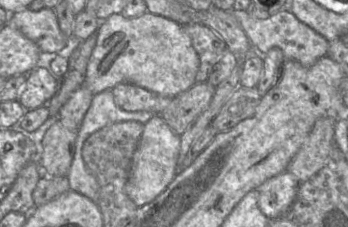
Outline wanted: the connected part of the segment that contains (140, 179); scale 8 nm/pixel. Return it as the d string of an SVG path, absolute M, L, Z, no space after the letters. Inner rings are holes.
M154 115L147 123L132 156L125 192L141 207L162 193L179 171L180 136L170 128L160 115Z

